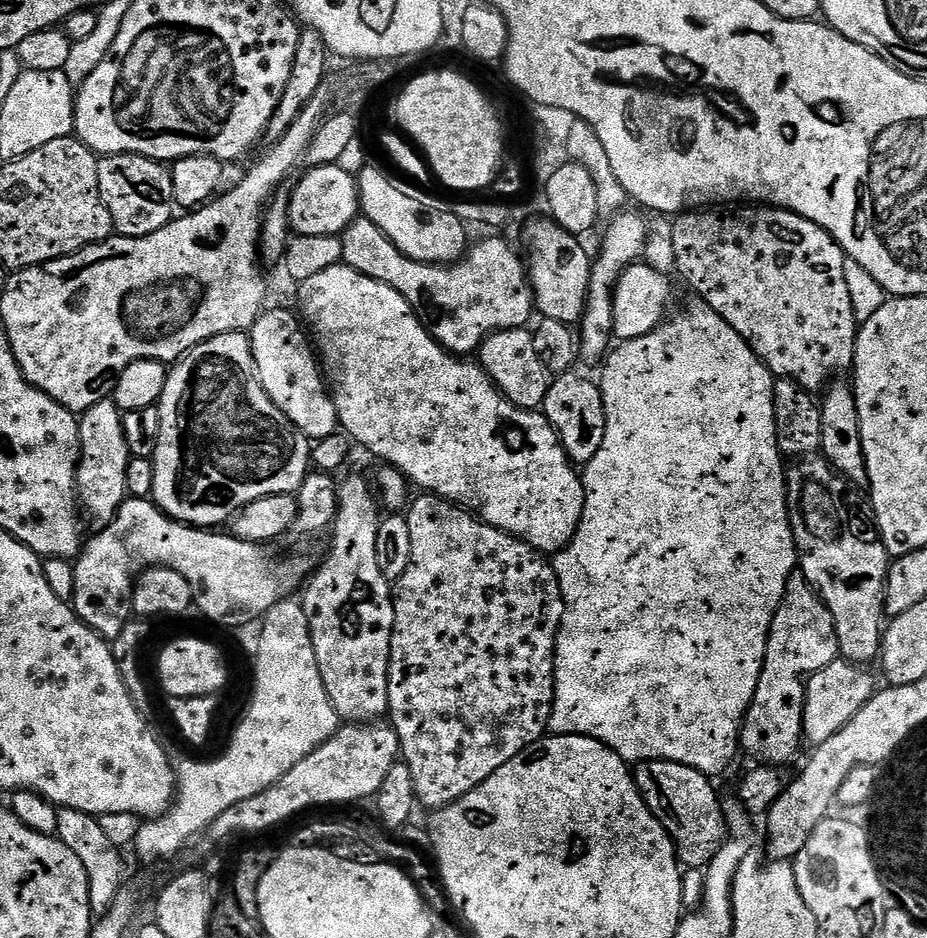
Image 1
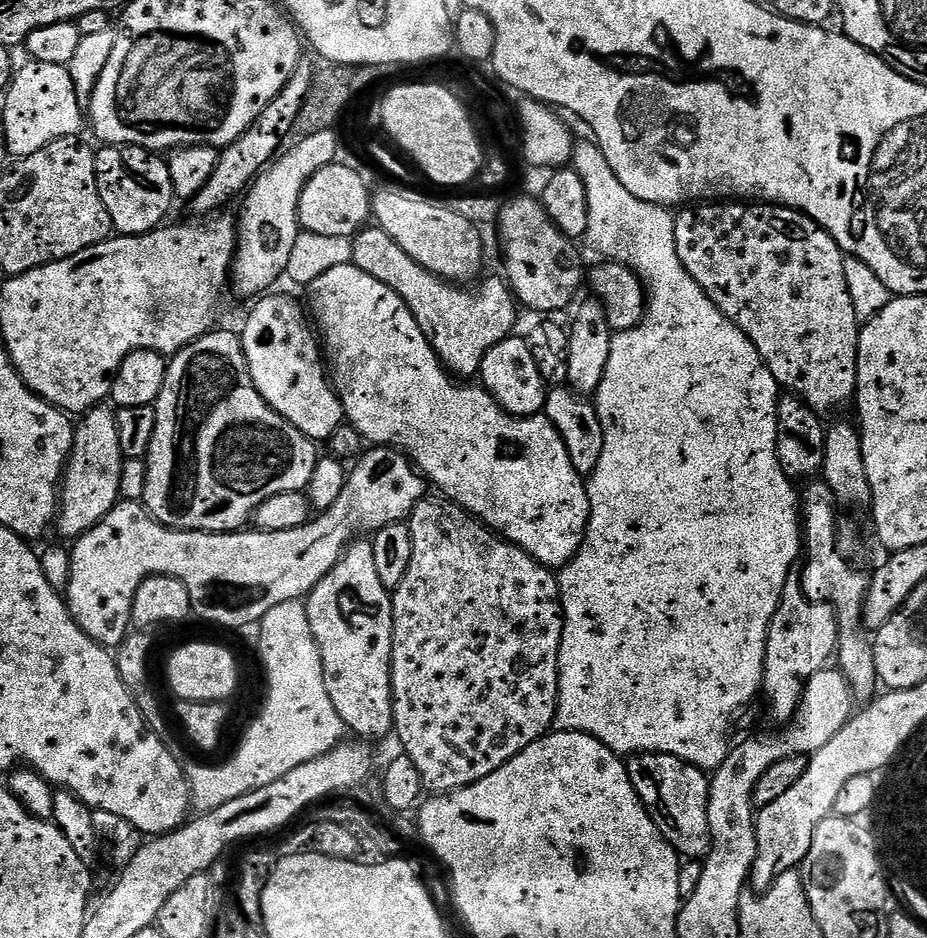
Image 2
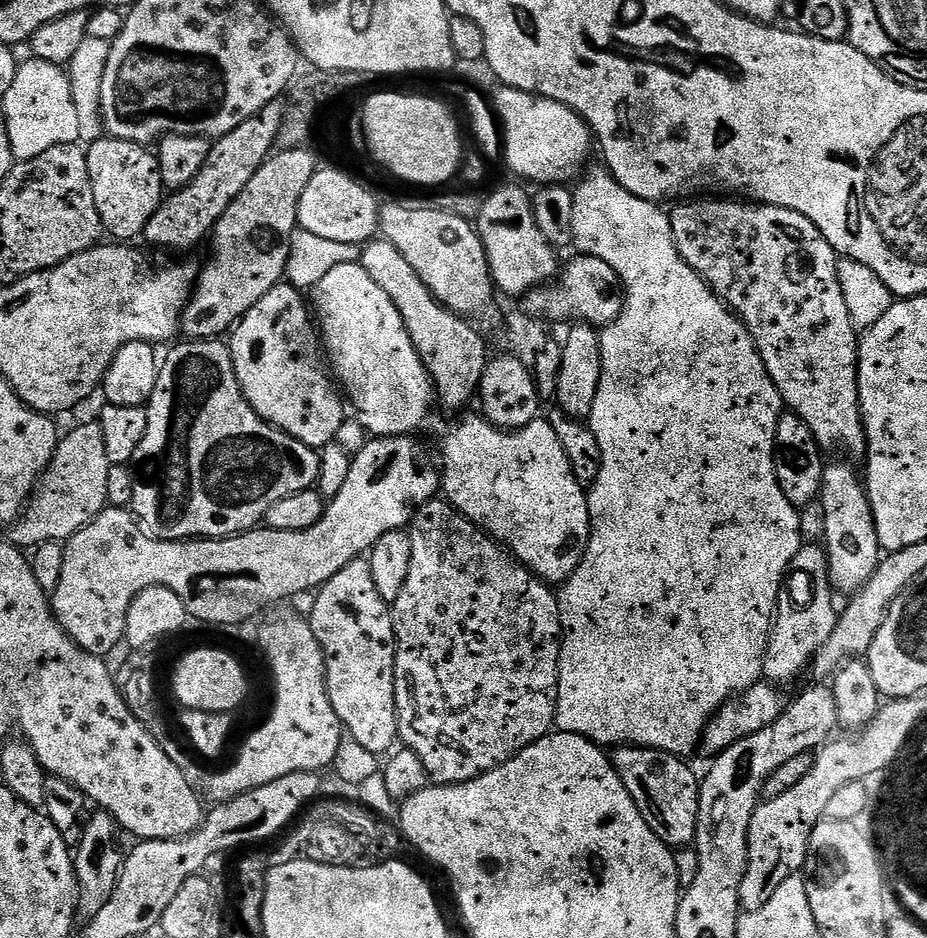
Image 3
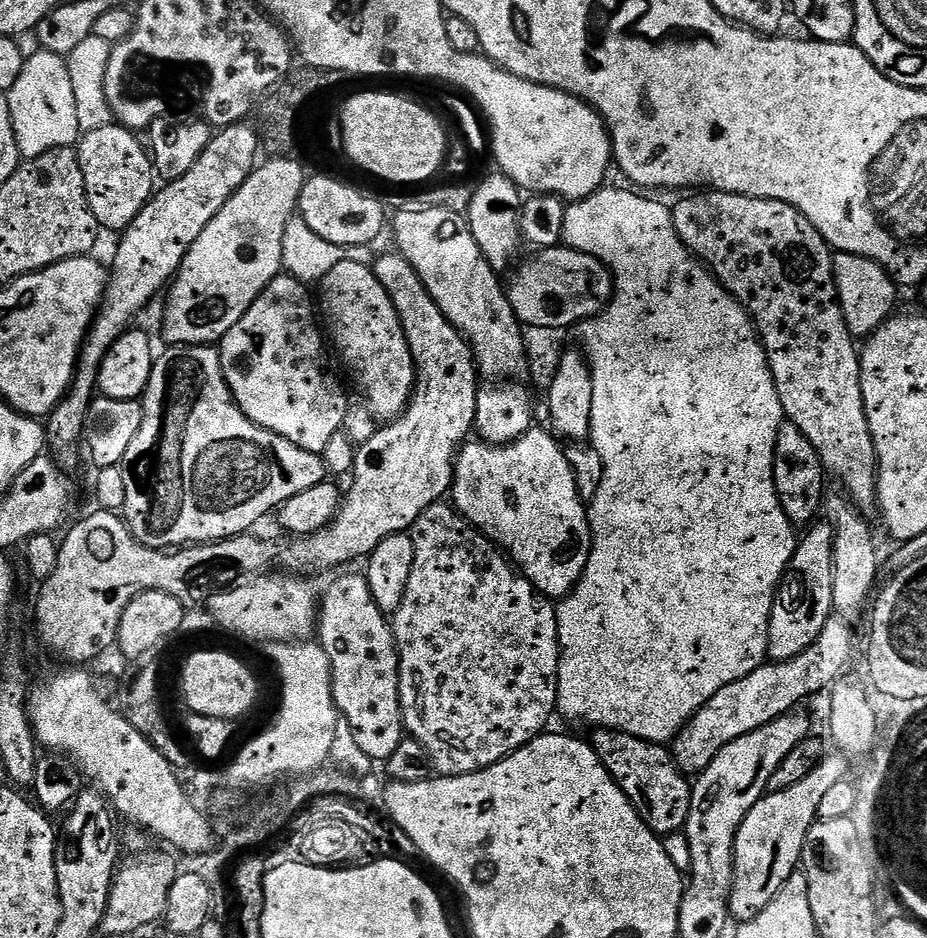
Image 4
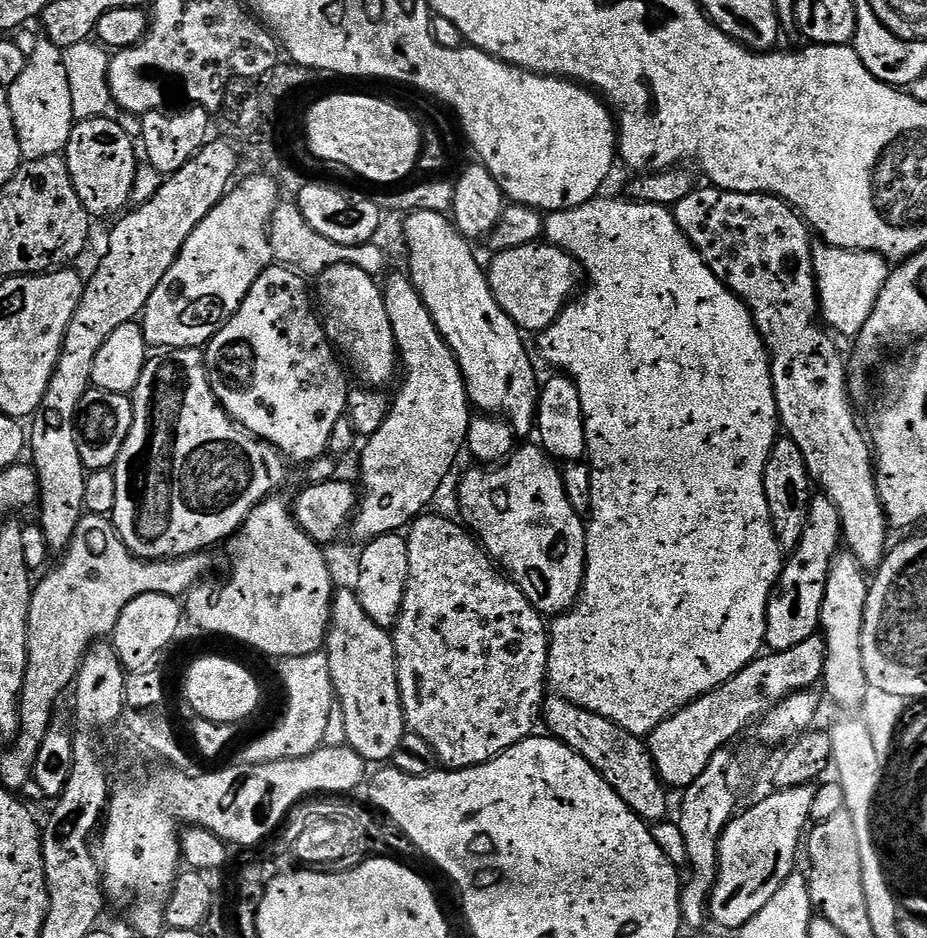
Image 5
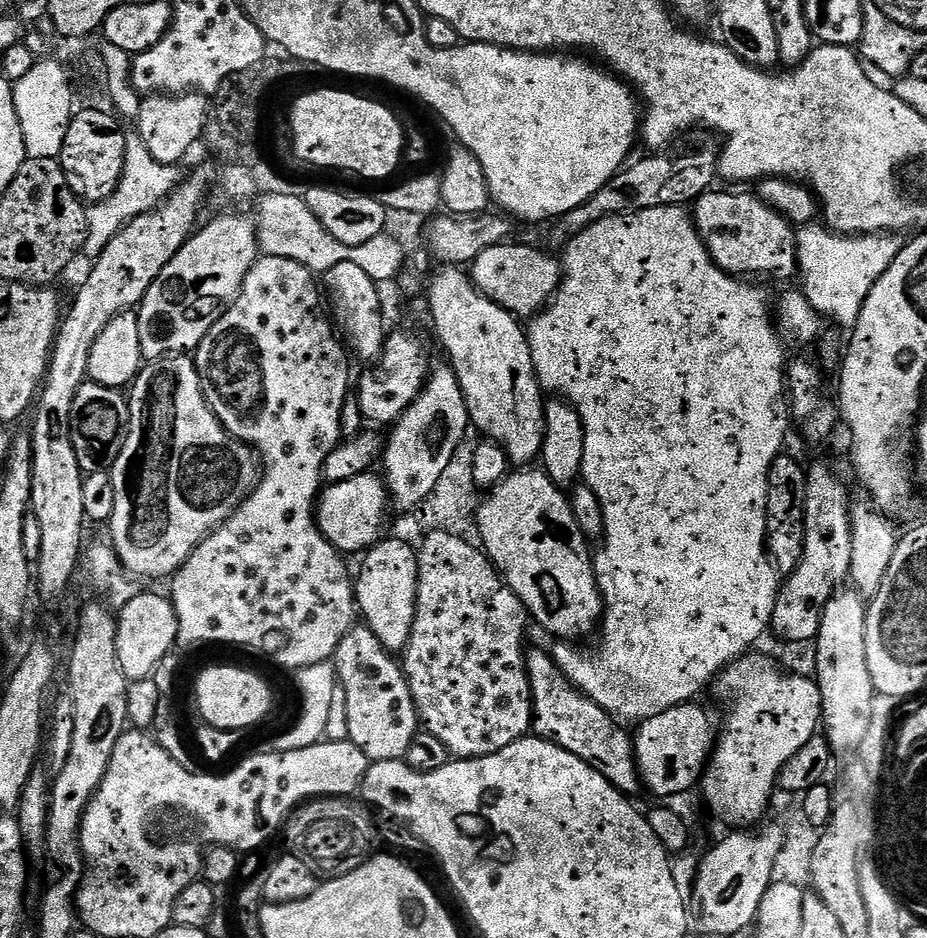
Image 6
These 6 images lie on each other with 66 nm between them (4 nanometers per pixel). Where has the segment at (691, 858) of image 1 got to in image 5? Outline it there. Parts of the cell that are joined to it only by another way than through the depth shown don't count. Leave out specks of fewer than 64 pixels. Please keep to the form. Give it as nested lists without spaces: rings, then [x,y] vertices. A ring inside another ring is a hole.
[[[559,694],[547,697],[542,713],[547,731],[556,739],[582,754],[602,774],[602,778],[645,822],[667,821],[669,789],[656,772],[656,764],[647,743],[641,737],[622,730],[614,722],[572,704]]]

